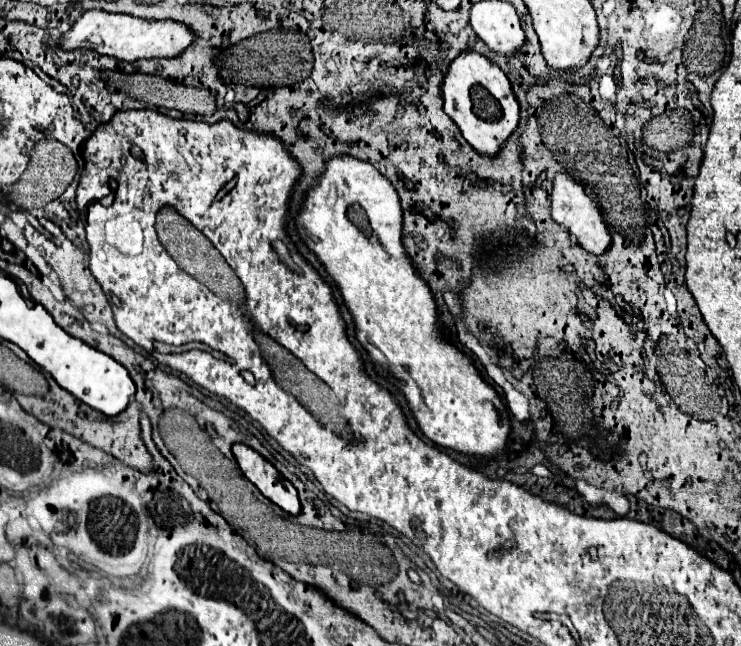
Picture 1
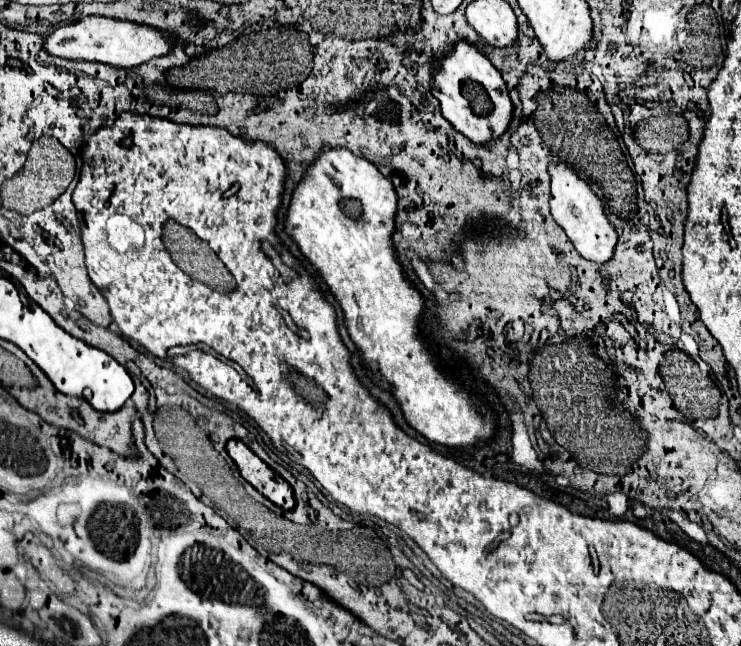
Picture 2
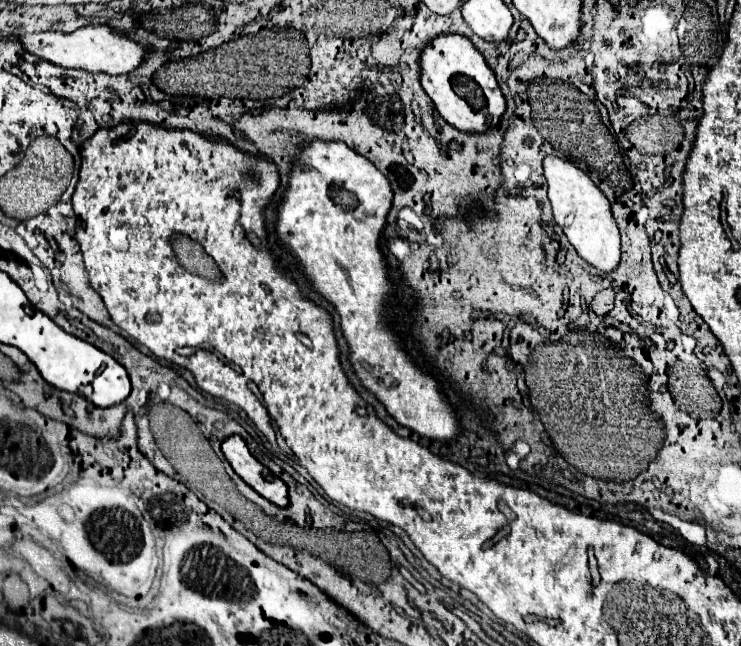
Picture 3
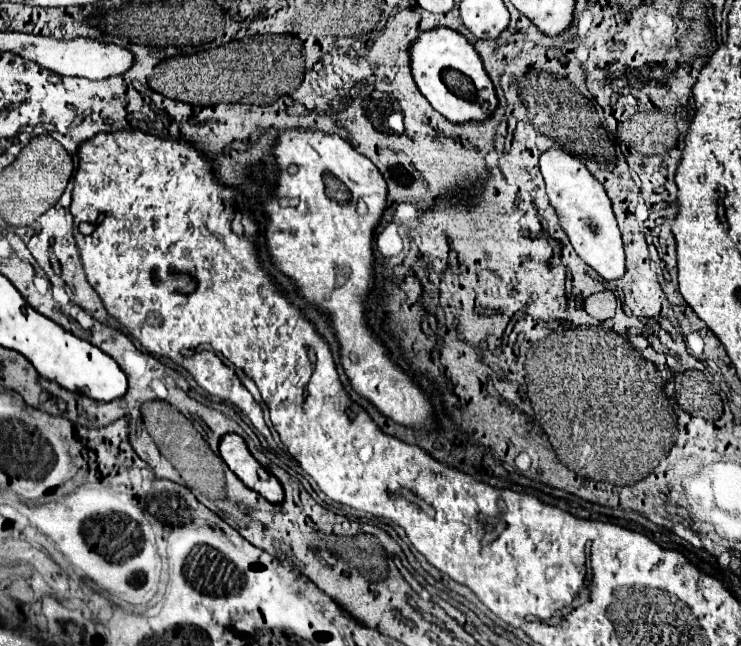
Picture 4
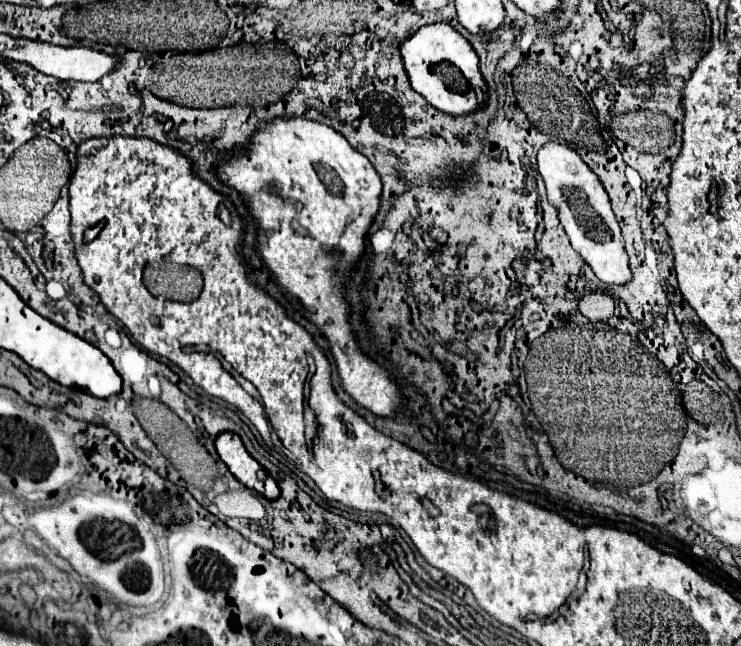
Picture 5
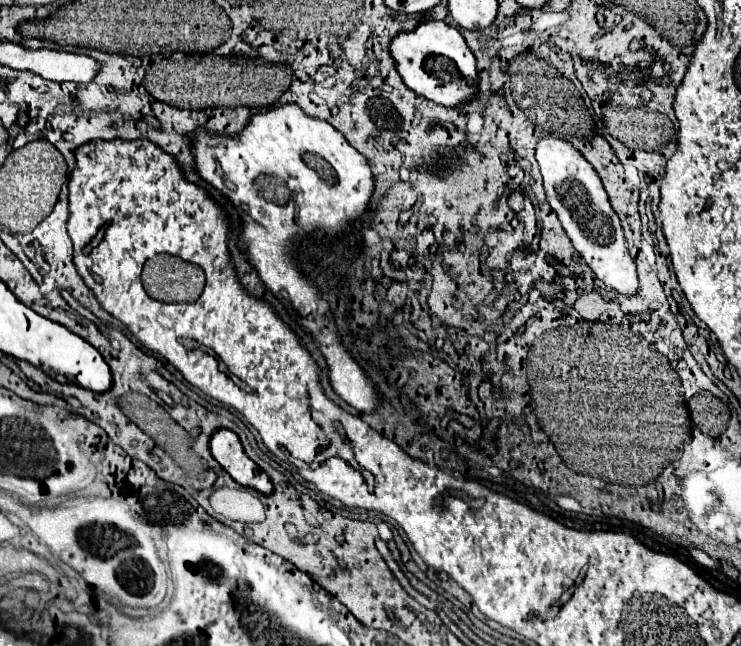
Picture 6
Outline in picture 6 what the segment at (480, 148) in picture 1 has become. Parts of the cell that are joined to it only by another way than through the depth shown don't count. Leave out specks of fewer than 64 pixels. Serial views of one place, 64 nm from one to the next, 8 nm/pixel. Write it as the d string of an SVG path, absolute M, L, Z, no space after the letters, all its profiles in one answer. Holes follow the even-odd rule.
M424 20L410 32L398 32L390 42L390 54L400 78L418 96L424 96L446 108L458 108L472 100L472 96L476 94L476 58L458 28L446 22Z

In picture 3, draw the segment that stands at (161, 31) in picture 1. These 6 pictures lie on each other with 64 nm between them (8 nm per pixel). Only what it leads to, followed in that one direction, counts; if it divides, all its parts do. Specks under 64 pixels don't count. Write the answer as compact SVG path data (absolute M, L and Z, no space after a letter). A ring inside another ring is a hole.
M86 26L72 34L62 32L40 32L40 34L14 34L26 52L46 60L50 64L62 66L66 70L86 70L90 74L128 74L140 66L142 58L150 48L134 42L128 34L120 34L110 30L108 26Z

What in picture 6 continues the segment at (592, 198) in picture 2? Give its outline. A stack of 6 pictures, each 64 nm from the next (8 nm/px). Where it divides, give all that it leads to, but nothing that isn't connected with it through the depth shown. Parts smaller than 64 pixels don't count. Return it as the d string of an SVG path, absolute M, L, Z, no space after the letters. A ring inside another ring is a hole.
M548 136L536 144L536 160L542 170L548 204L556 212L564 232L572 240L578 254L592 268L592 272L610 288L624 296L636 296L638 272L624 240L624 232L616 212L608 202L608 194L592 164L566 140Z

